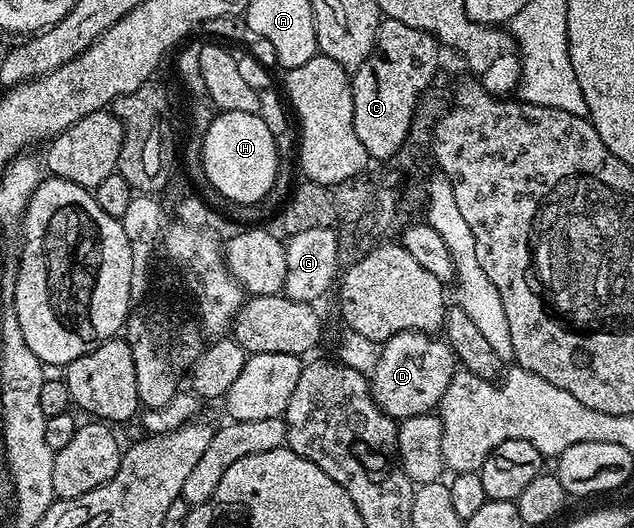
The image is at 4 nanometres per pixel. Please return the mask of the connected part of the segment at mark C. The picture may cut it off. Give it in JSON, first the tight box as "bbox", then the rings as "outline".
{"bbox":[351,19,441,161],"outline":[[[381,19],[380,28],[377,30],[375,51],[370,62],[364,63],[351,77],[352,97],[354,98],[354,134],[358,134],[358,142],[369,154],[373,161],[388,160],[400,147],[407,145],[408,131],[410,131],[413,110],[418,96],[417,88],[429,83],[428,80],[436,72],[440,64],[441,45],[429,32],[418,30],[414,26],[406,26],[406,22]]]}

